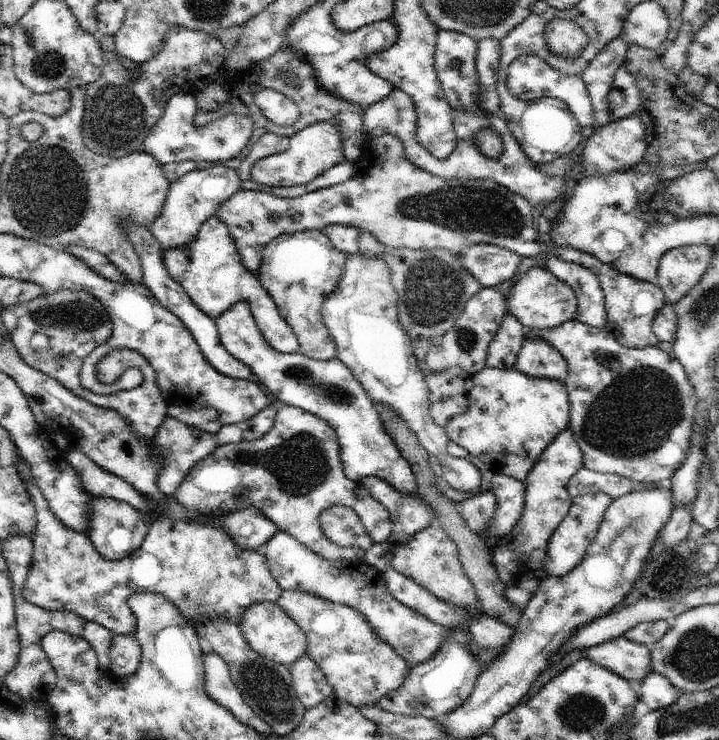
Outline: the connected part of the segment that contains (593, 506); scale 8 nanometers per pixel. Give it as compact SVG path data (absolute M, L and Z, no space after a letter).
M604 492L588 493L571 499L572 506L569 508L566 518L562 520L560 526L552 534L546 552L543 571L546 572L547 577L564 576L574 570L574 567L578 566L579 562L582 562L582 558L590 548L590 544L596 538L598 525L602 522L604 513L608 510L612 501L613 498L610 494L604 494Z

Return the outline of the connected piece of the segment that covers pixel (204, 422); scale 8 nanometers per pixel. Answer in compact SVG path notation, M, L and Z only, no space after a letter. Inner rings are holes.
M168 405L166 408L168 417L174 417L192 426L208 432L208 434L216 434L223 426L220 420L220 413L214 410L214 407L204 407L200 409L193 407L182 407L178 405Z

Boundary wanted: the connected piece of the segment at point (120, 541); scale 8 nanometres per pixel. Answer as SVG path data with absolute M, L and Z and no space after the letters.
M112 497L90 498L87 535L102 558L119 561L129 557L140 548L150 528L151 525L145 519L145 515L130 506L130 503Z

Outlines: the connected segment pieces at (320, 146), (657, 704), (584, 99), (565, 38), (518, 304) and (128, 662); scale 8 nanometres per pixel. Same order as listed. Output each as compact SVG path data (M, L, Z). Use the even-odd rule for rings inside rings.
M324 120L324 122L315 122L289 137L289 147L284 152L270 155L256 162L250 170L250 176L254 182L261 185L278 188L292 187L308 184L312 178L322 174L322 171L344 160L340 131L334 124Z
M652 671L641 682L639 698L654 712L672 706L683 694L668 678Z
M520 55L508 69L507 87L510 92L520 100L532 101L539 100L542 97L555 97L563 100L569 106L578 124L583 127L593 128L594 126L594 108L591 103L590 95L586 90L586 85L582 82L580 75L562 74L554 70L550 64L546 64L539 56Z
M568 18L552 19L544 28L544 36L550 52L566 58L578 58L590 44L586 32Z
M535 265L521 274L506 297L506 310L530 329L553 329L575 318L577 298L574 290L556 278L548 268Z
M114 635L108 654L107 666L118 678L136 674L143 656L143 649L135 635Z

